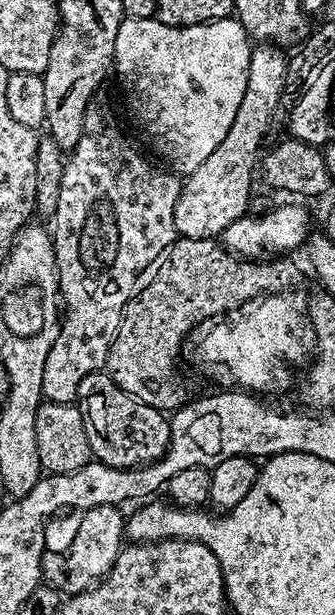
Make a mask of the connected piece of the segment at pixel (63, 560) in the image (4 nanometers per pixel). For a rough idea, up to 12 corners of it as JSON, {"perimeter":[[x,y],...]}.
{"perimeter":[[88,509],[69,552],[41,557],[61,594],[92,588],[117,560],[127,532],[122,509]]}

